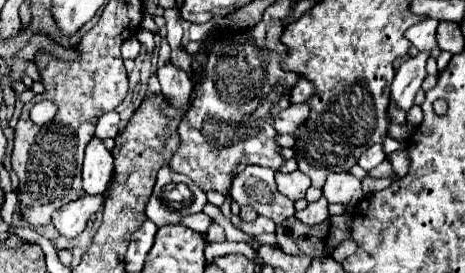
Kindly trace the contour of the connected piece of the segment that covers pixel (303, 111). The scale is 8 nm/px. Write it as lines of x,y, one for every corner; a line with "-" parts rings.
291,104
275,118
275,130
279,134
293,134
299,126
303,126
303,122
307,122
307,118
309,118
307,104

